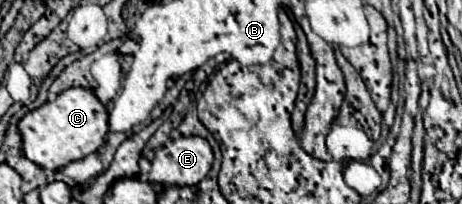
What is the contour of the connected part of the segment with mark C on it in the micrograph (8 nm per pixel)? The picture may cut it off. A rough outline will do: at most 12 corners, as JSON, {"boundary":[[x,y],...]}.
{"boundary":[[69,88],[23,116],[25,158],[57,170],[109,132],[93,90]]}

